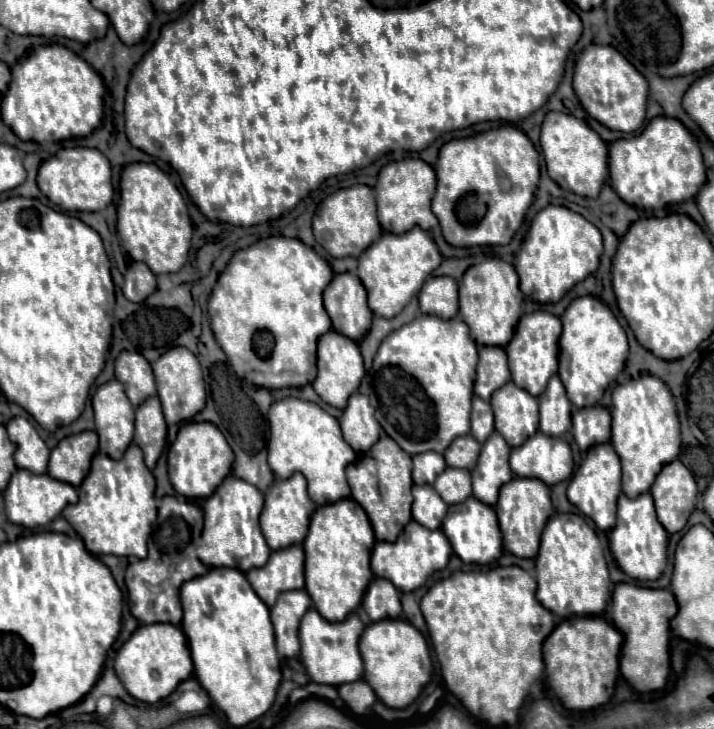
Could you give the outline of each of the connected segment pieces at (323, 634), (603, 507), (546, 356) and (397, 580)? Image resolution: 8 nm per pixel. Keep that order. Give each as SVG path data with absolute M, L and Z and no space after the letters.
M314 607L308 609L308 613L300 621L302 653L299 657L306 667L308 675L312 677L312 681L334 685L334 687L358 681L364 673L362 657L358 651L358 641L360 641L362 631L364 631L364 623L360 621L360 617L356 613L352 613L342 623L330 623L330 621L324 621L320 617L320 613L316 613Z
M610 443L594 445L588 449L586 459L574 473L570 485L568 485L568 499L572 505L576 505L586 517L590 517L598 529L610 531L616 525L616 501L620 495L620 459L616 457L616 451Z
M534 311L520 319L512 341L506 345L512 381L520 385L520 389L528 389L528 393L534 397L544 393L548 379L558 371L558 337L560 319L546 311Z
M410 521L404 527L404 533L394 543L384 543L384 541L376 543L376 549L372 551L372 571L376 577L384 577L392 581L402 593L408 593L424 585L424 581L434 571L444 569L448 565L450 555L452 555L452 547L448 545L448 539L444 537L444 533L440 533L440 529L430 531L424 529L424 525Z

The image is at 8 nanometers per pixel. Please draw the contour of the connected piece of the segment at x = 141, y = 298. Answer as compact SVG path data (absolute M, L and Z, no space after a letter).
M132 263L124 274L124 297L132 303L143 303L156 291L156 275L146 263Z

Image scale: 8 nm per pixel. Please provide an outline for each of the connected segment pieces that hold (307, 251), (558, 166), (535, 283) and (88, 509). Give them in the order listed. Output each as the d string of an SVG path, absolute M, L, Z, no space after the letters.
M268 237L232 255L209 298L208 315L214 337L238 377L264 389L304 387L316 379L318 337L332 329L322 303L322 291L332 277L332 267L298 239Z
M548 113L542 123L540 145L552 181L580 197L598 197L608 177L608 143L604 143L598 133L586 125L586 121L580 121L566 113Z
M548 205L536 213L518 253L514 267L520 277L520 289L534 301L558 303L576 283L584 281L598 269L600 255L602 235L590 221L566 207Z
M130 445L122 459L114 461L108 455L98 453L92 459L92 469L88 477L78 487L80 501L68 505L62 517L74 527L82 537L86 549L92 555L134 555L138 559L147 556L147 543L152 536L153 523L158 509L154 499L156 479L152 471L144 465L144 455L138 445Z

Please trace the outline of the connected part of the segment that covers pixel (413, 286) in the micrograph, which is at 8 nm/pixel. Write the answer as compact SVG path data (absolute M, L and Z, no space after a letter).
M414 227L402 235L382 233L382 237L358 257L358 279L368 291L368 307L372 313L386 319L396 317L440 263L442 255L436 243L420 227Z

